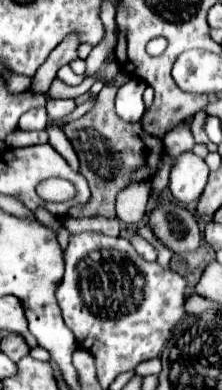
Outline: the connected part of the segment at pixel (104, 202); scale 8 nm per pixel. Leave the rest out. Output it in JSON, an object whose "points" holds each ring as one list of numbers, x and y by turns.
{"points":[[104,85,102,95,96,97,96,105,76,121,64,125,64,133,74,145,80,157,80,173,88,179,92,197,86,205,72,207,70,217,116,217,116,195,130,183,152,181,158,171,158,163,164,155,164,143,144,131,142,123,132,125,114,117,114,95,116,85]]}

